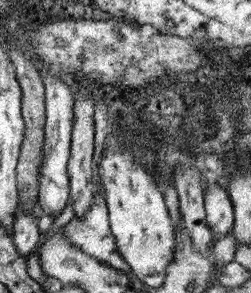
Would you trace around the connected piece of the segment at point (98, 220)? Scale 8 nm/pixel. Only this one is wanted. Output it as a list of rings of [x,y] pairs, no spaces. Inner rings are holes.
[[[100,184],[93,192],[93,196],[81,218],[72,218],[66,225],[60,228],[63,238],[69,244],[80,248],[86,255],[94,260],[104,263],[108,267],[128,274],[126,263],[122,263],[122,257],[115,249],[115,239],[111,234],[108,210],[105,202],[105,189]]]

